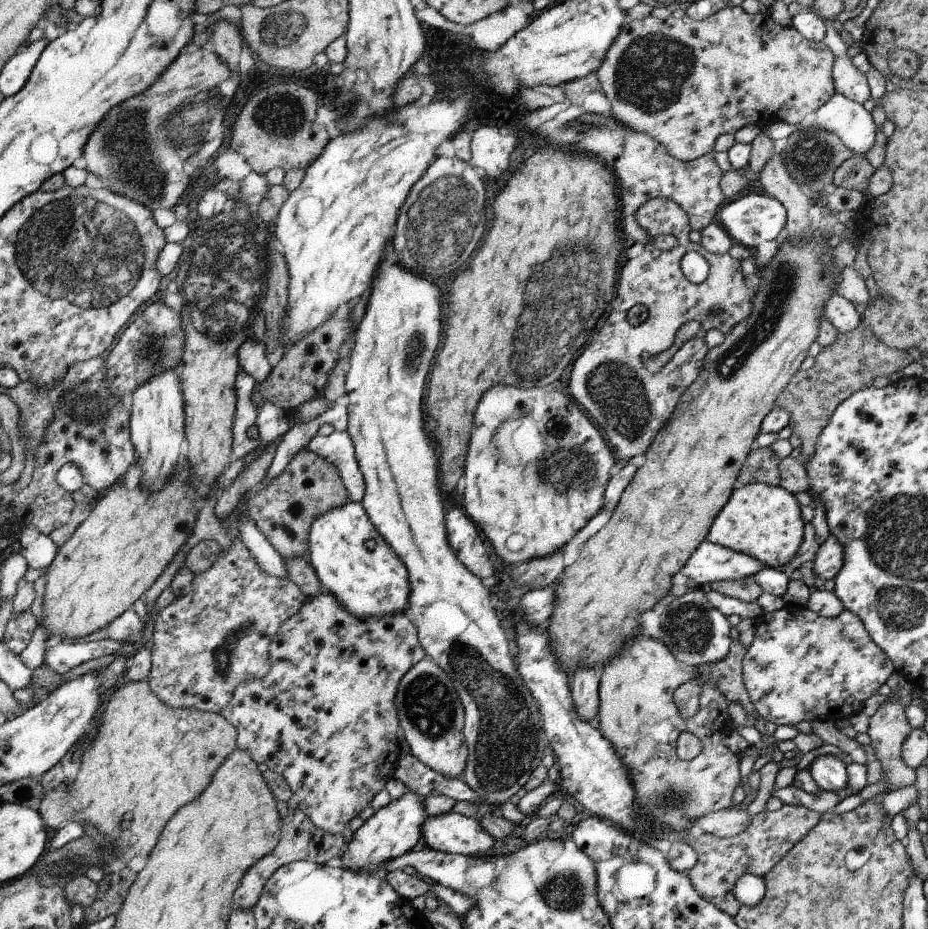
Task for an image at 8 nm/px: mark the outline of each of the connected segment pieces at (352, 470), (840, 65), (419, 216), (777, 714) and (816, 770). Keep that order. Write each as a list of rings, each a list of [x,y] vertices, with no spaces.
[[[335,430],[328,436],[316,435],[311,438],[307,447],[324,460],[338,466],[350,502],[361,503],[365,495],[365,480],[356,460],[352,439],[347,431],[341,433]]]
[[[831,38],[829,47],[835,56],[831,74],[835,90],[862,105],[871,97],[866,75],[858,70],[846,56],[848,48],[840,38]]]
[[[437,157],[421,180],[410,189],[409,196],[406,197],[405,204],[401,206],[398,213],[391,240],[398,262],[406,269],[414,271],[414,274],[438,276],[438,268],[444,272],[444,246],[446,246],[446,274],[462,268],[466,258],[470,258],[480,238],[484,236],[484,230],[486,230],[486,208],[484,208],[486,204],[484,202],[486,202],[484,184],[468,161],[462,161],[457,157]]]
[[[785,606],[780,612],[772,614],[772,616],[764,616],[766,620],[757,622],[756,636],[750,648],[745,652],[743,658],[743,681],[752,701],[753,708],[762,716],[764,722],[770,720],[776,726],[792,725],[796,726],[801,722],[811,722],[814,719],[832,719],[841,720],[849,718],[854,713],[862,710],[864,702],[866,702],[874,693],[878,692],[878,688],[886,683],[892,673],[896,673],[893,662],[887,657],[887,654],[871,639],[867,633],[864,623],[854,613],[848,609],[842,611],[836,618],[826,618],[815,614],[808,608],[794,608]]]
[[[818,755],[809,765],[813,786],[820,790],[843,791],[848,784],[847,765],[835,755]]]

